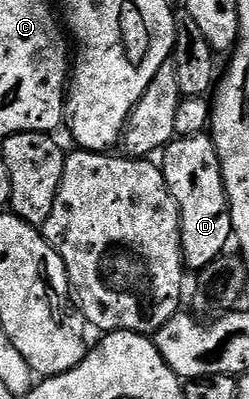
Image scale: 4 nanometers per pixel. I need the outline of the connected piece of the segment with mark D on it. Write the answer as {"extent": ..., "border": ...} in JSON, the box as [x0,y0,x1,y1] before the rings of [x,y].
{"extent":[162,133,233,271],"border":[[[207,133],[175,137],[162,151],[164,179],[180,209],[180,243],[189,271],[207,268],[233,241],[232,220],[216,149]]]}

